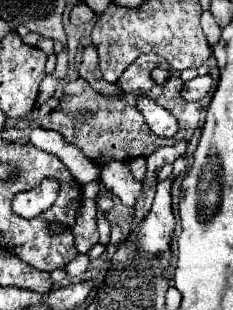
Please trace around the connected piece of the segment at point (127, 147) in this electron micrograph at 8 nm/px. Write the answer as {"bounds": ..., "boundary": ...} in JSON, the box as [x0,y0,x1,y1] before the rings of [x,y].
{"bounds":[39,53,203,165],"boundary":[[[155,53],[141,55],[135,63],[131,63],[131,67],[127,67],[127,71],[117,81],[119,89],[123,91],[123,97],[119,97],[119,99],[101,97],[83,79],[81,79],[81,83],[79,83],[79,79],[69,81],[67,87],[65,87],[65,91],[63,91],[63,97],[59,99],[59,107],[55,111],[51,111],[47,117],[43,117],[39,121],[39,127],[61,133],[63,139],[69,145],[75,145],[79,151],[85,153],[85,157],[89,157],[91,161],[101,163],[101,165],[107,163],[107,161],[111,161],[111,159],[113,161],[127,161],[127,159],[135,159],[135,157],[149,157],[155,149],[159,149],[163,145],[171,145],[173,139],[155,137],[149,131],[149,127],[145,125],[143,115],[135,107],[135,101],[137,101],[139,95],[147,95],[147,97],[155,99],[159,105],[163,105],[167,111],[171,111],[177,117],[179,127],[187,129],[187,141],[189,141],[193,137],[193,131],[199,125],[203,107],[201,107],[201,103],[189,103],[189,101],[185,101],[181,97],[181,85],[183,85],[183,81],[181,81],[179,75],[175,77],[173,71],[171,71],[171,77],[169,77],[169,81],[165,85],[157,85],[151,79],[151,71],[155,67],[171,69],[163,61],[163,57],[159,57]]]}

